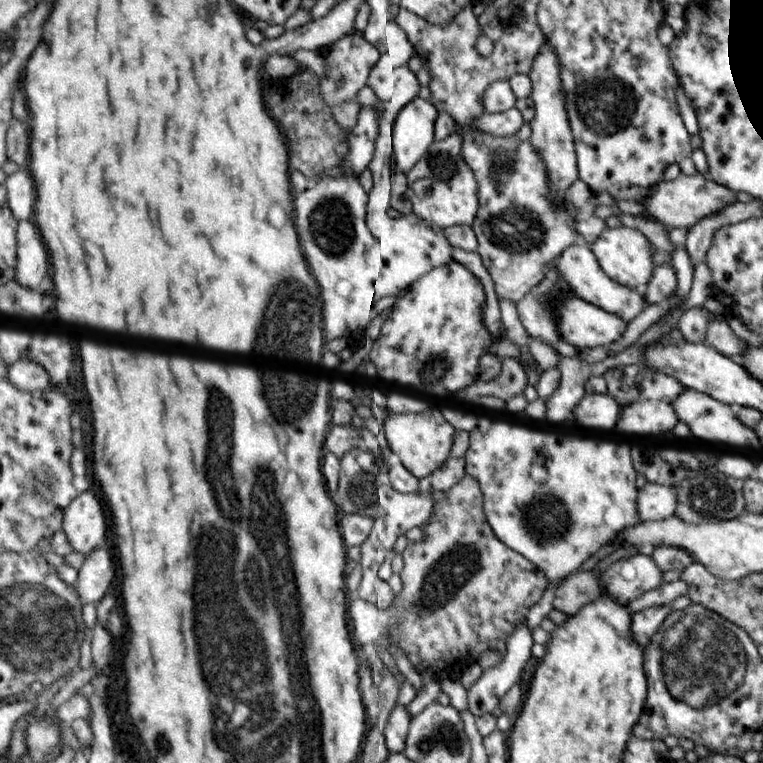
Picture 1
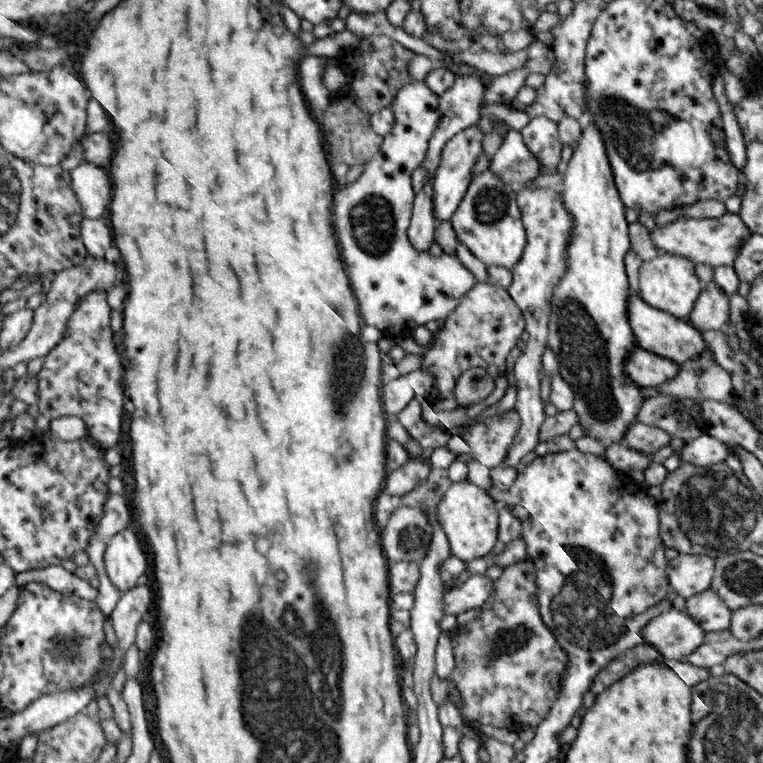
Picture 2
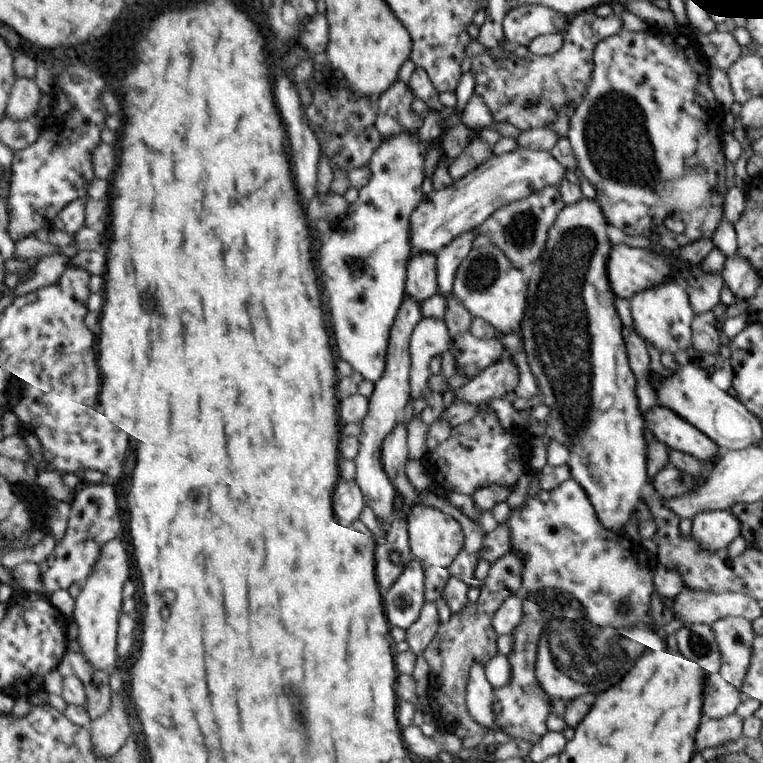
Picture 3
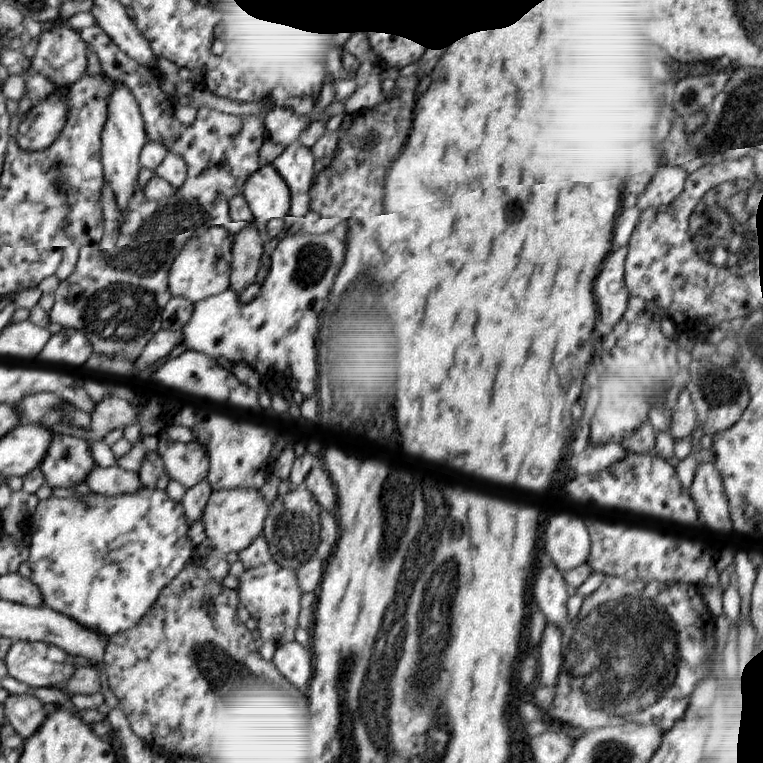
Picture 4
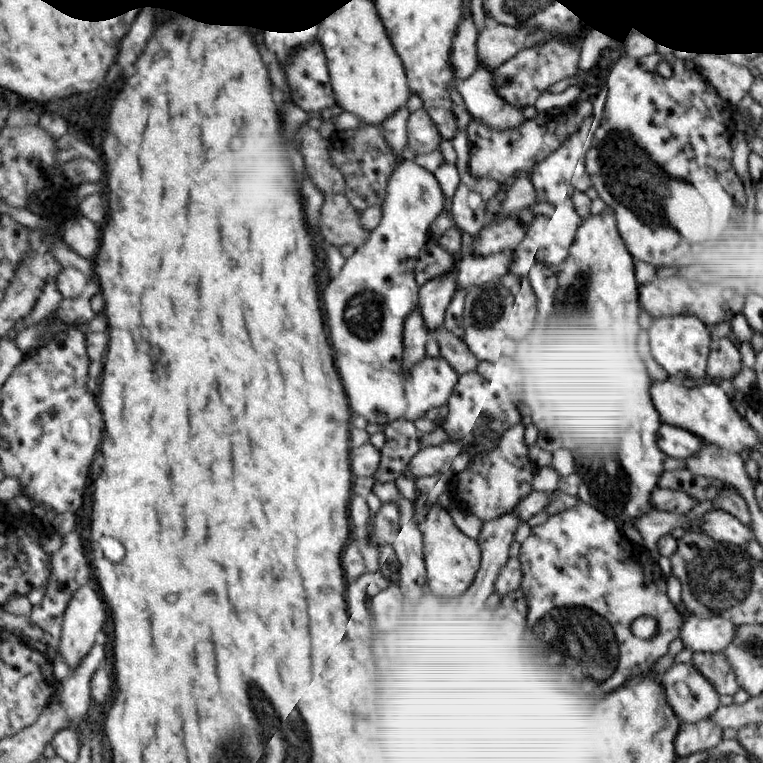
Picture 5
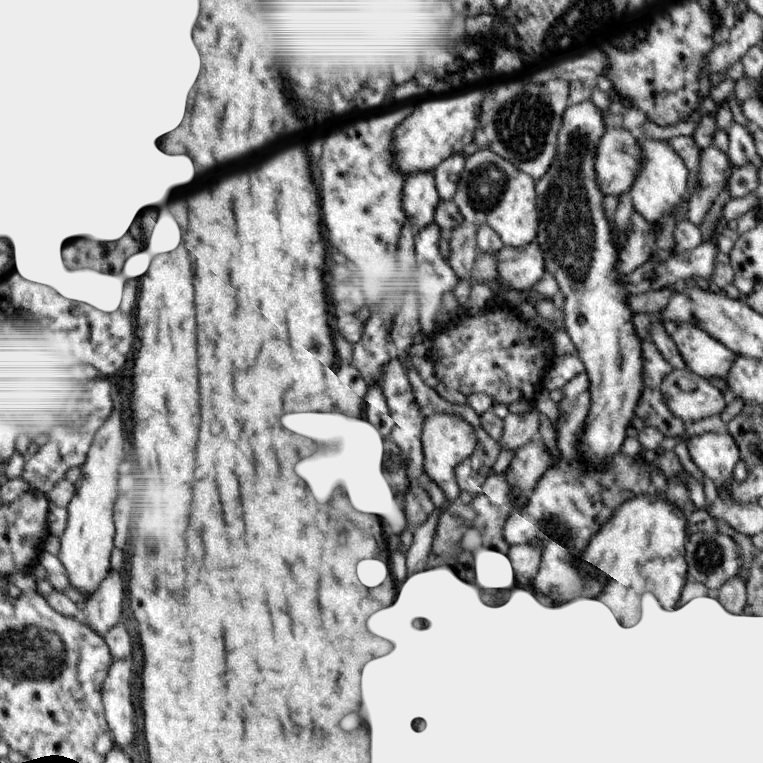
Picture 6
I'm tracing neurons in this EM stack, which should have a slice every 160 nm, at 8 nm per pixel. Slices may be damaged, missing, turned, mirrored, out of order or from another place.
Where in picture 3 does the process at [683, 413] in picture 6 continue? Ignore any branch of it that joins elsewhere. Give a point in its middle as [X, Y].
[668, 483]

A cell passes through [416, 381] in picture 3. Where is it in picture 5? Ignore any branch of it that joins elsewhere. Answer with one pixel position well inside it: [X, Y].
[367, 305]

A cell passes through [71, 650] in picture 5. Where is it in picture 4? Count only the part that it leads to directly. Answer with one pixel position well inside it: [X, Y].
[564, 541]

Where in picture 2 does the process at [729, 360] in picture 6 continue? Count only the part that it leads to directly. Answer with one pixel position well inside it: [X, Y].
[648, 369]

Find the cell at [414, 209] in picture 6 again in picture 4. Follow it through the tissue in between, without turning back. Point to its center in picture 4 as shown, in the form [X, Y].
[267, 195]

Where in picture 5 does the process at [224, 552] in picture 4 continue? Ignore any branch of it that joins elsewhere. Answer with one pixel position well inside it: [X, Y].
[451, 560]

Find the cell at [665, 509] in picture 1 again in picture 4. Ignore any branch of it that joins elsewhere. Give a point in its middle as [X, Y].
[12, 587]

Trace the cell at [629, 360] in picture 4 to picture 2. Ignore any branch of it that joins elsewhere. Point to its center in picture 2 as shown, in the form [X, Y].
[51, 320]

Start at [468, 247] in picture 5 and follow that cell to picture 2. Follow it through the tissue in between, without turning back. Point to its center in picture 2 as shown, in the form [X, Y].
[513, 163]

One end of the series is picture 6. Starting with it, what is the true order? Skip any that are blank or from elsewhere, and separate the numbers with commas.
6, 3, 5, 2, 1, 4

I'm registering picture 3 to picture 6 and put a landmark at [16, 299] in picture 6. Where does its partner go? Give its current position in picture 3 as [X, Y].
[14, 402]

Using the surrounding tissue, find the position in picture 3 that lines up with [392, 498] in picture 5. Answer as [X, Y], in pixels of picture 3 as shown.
[389, 448]

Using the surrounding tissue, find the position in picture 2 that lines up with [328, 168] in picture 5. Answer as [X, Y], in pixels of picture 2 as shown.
[324, 83]

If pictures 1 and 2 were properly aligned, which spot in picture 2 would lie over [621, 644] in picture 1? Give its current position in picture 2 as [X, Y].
[664, 731]

